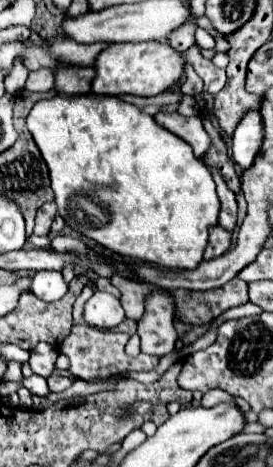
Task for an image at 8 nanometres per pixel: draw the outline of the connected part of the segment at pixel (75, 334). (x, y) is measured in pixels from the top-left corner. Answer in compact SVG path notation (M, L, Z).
M75 325L71 329L69 337L59 347L59 351L65 353L71 361L67 371L79 379L85 379L85 381L105 379L109 375L123 373L123 371L153 371L159 365L159 357L155 357L155 355L139 353L137 357L129 357L125 353L125 345L127 345L125 333L101 333L101 331L83 327L83 325Z

